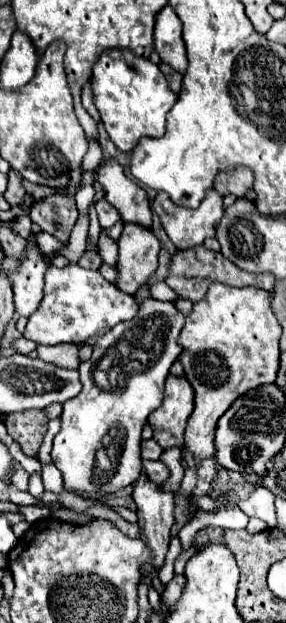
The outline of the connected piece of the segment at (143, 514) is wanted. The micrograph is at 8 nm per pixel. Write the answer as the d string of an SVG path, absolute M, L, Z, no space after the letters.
M140 475L134 483L132 499L138 507L138 525L142 529L142 541L154 553L154 567L160 569L168 551L170 529L174 525L174 493L162 491L160 485L152 483L148 475Z

